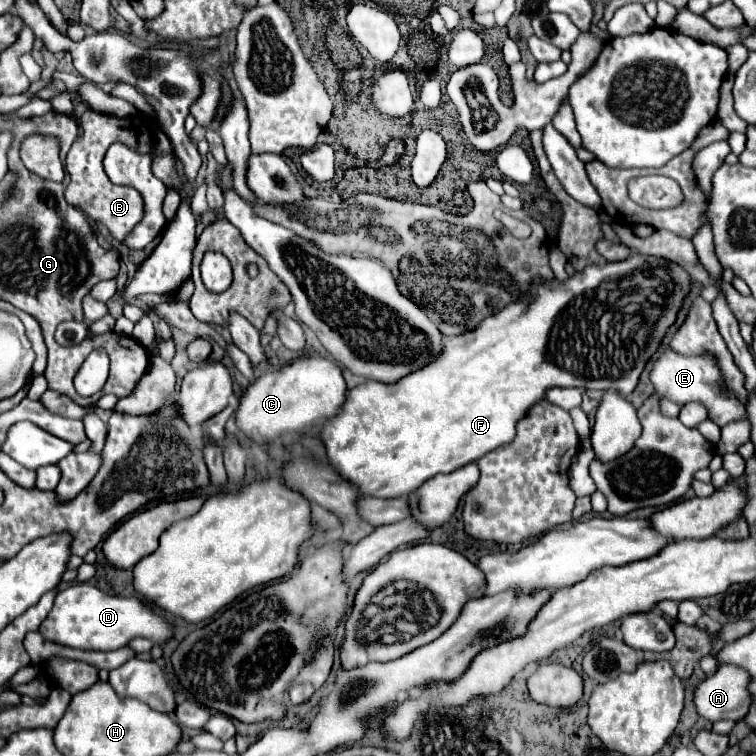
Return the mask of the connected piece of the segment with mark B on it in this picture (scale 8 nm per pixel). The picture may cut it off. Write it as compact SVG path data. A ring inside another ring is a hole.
M84 111L80 117L80 133L74 139L68 153L70 185L66 191L66 201L82 209L94 221L104 223L116 241L124 241L130 235L130 231L136 227L136 223L140 223L144 217L144 199L134 187L116 187L104 173L102 159L110 143L124 143L138 153L148 153L148 147L152 147L150 123L142 121L140 117L120 119L114 115Z

